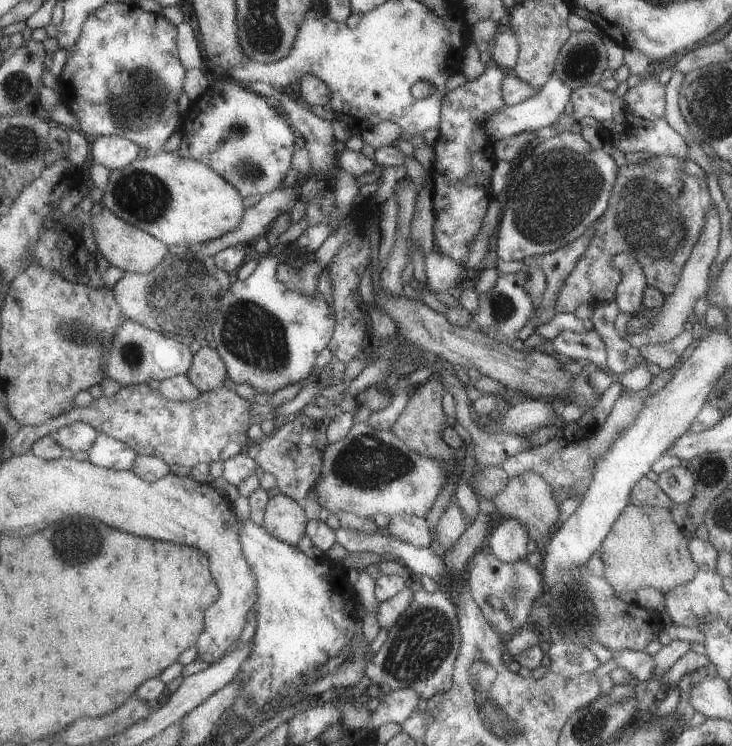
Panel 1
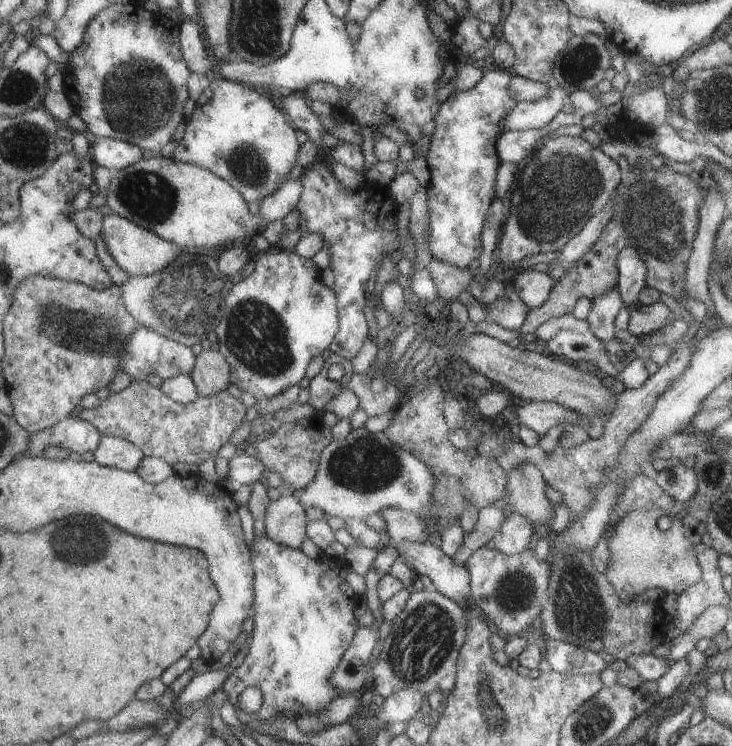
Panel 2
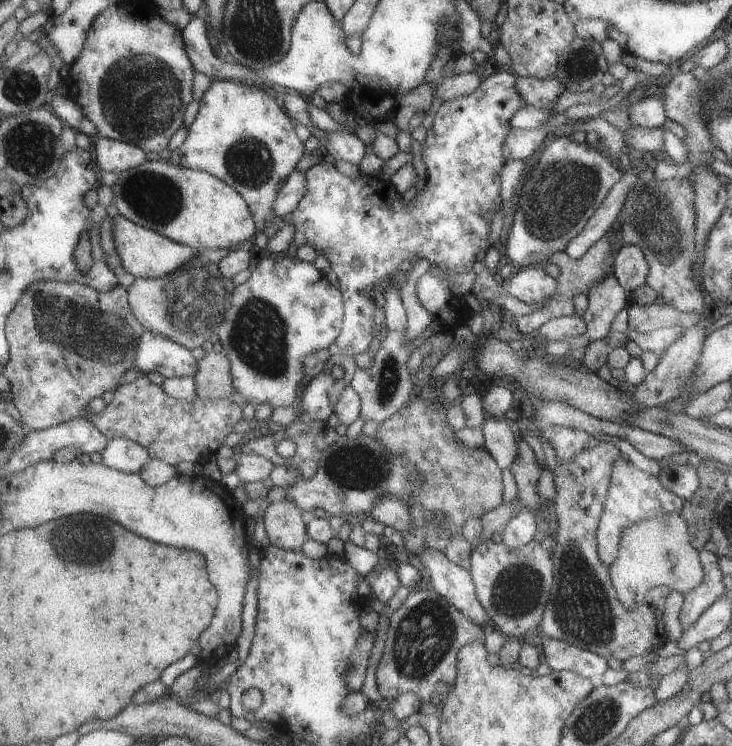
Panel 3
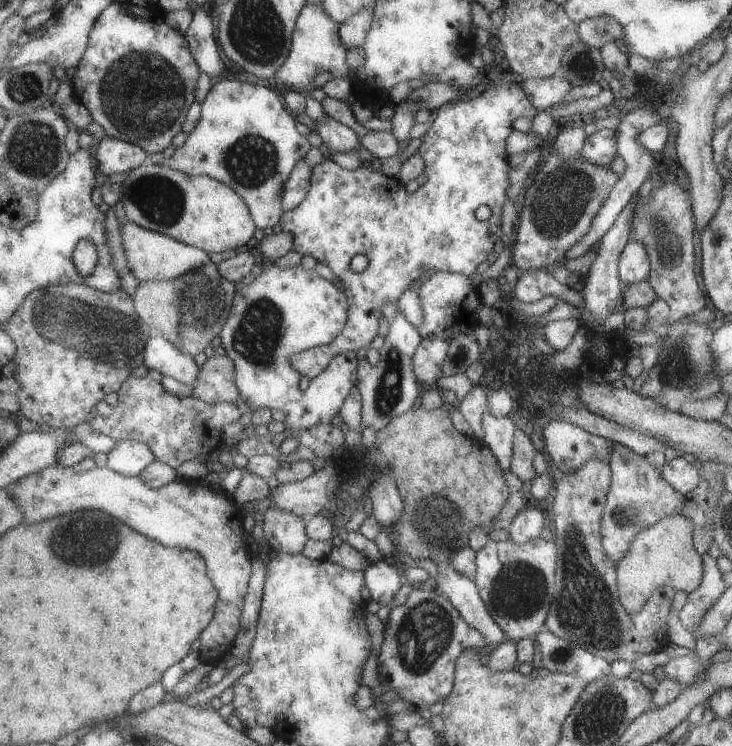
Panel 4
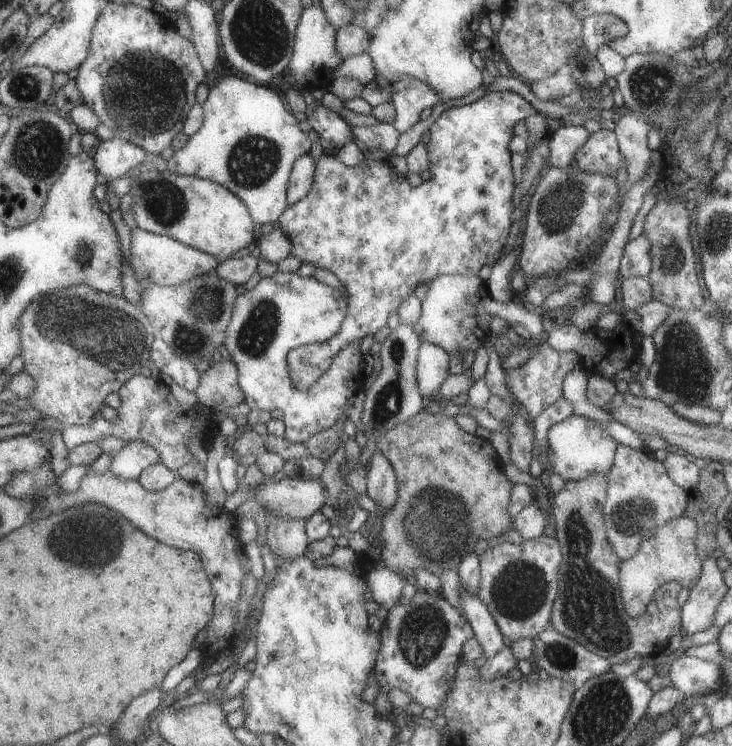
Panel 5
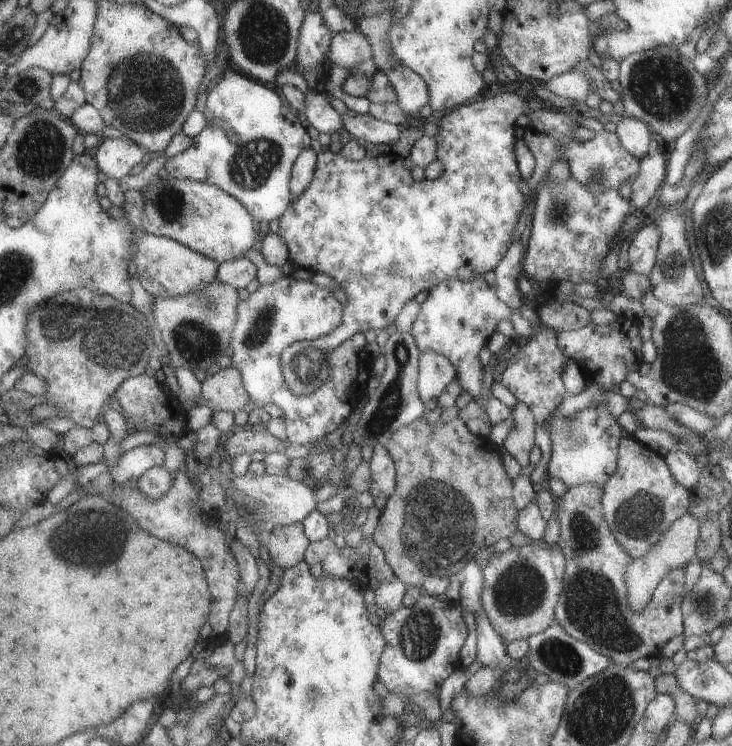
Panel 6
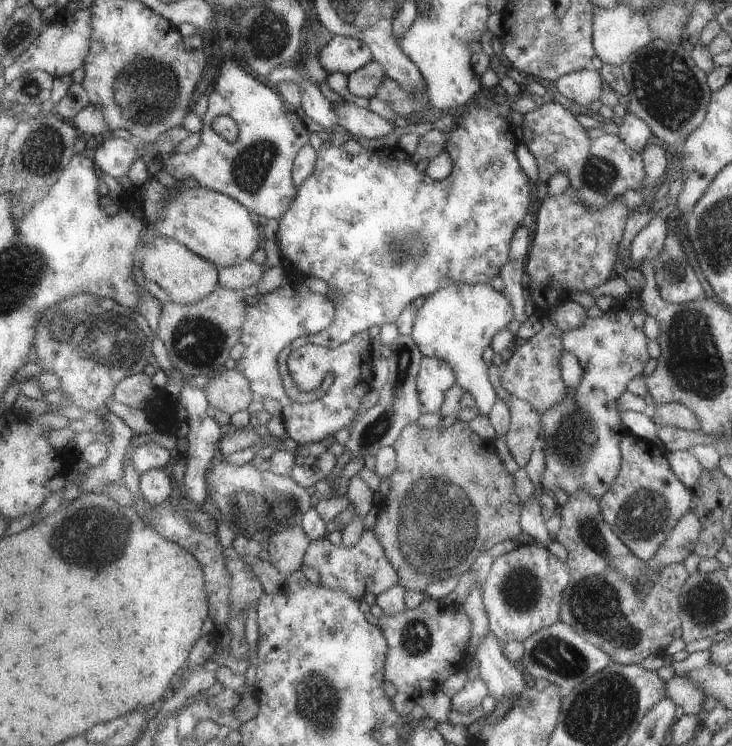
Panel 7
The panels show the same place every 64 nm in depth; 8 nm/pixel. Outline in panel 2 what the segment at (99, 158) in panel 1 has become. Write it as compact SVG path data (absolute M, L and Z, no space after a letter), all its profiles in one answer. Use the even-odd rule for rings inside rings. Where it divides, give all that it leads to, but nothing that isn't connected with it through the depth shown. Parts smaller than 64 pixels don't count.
M101 138L93 148L93 160L97 166L103 168L111 168L111 170L127 170L129 166L133 166L135 162L143 160L143 148L129 144L129 142L121 142L121 140L113 140L113 138Z

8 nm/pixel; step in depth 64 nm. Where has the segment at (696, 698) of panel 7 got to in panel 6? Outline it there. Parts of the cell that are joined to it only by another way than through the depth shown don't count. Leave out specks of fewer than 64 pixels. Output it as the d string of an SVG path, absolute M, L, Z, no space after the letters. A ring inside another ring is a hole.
M673 674L657 676L655 678L655 690L657 690L657 694L671 694L673 696L673 700L675 700L675 712L671 718L673 722L683 722L683 724L695 726L695 722L699 720L697 712L695 712L697 700L679 688Z

